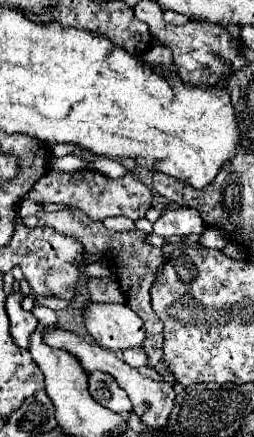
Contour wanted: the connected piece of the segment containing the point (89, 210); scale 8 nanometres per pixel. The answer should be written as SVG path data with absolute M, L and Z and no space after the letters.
M85 168L77 172L49 172L41 180L37 180L37 184L33 184L33 188L23 198L39 204L53 202L53 204L75 206L93 220L105 220L109 216L125 216L131 220L139 220L145 218L147 210L151 208L153 194L139 178L135 178L133 172L121 180L113 180L113 178L105 178L101 172L93 172Z

